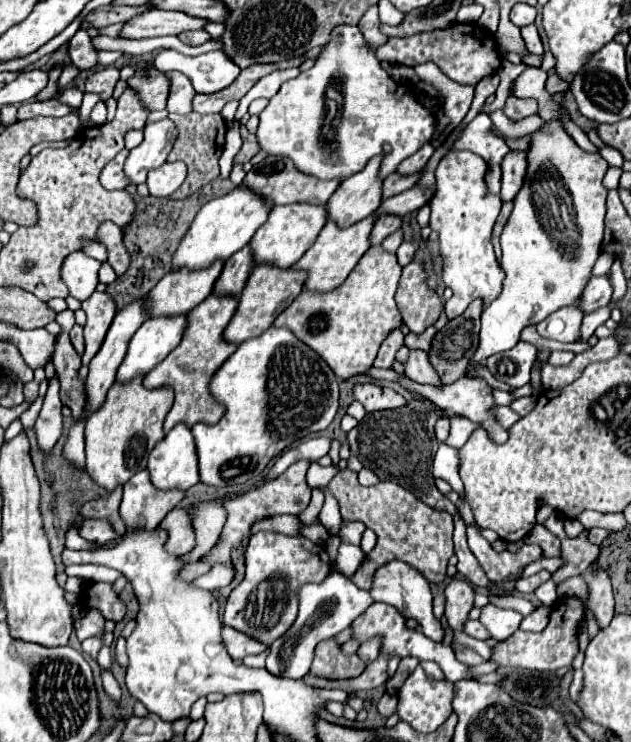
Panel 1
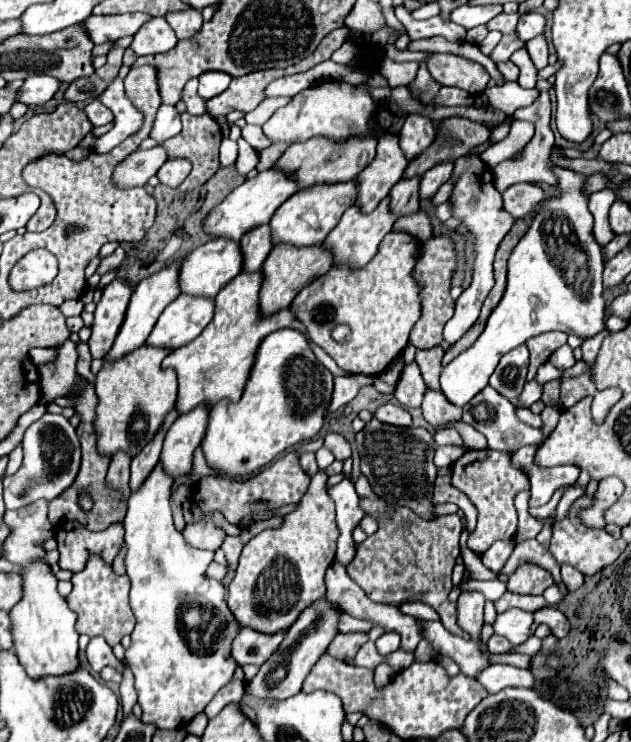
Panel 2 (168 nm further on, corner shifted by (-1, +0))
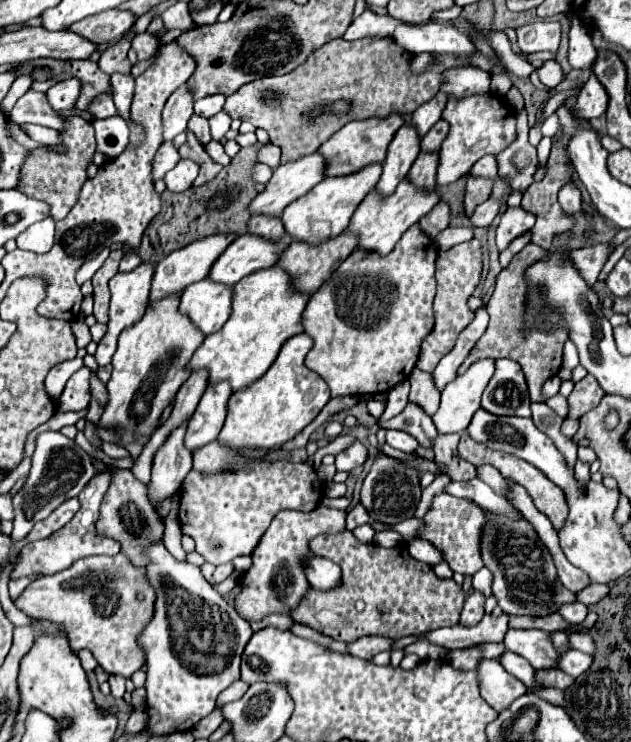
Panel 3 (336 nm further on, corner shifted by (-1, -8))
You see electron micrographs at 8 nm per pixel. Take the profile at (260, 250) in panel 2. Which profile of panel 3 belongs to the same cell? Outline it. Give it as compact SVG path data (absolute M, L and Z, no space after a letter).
M252 215L250 221L248 221L248 233L270 239L270 241L280 241L286 231L284 231L282 219L278 219L278 217Z

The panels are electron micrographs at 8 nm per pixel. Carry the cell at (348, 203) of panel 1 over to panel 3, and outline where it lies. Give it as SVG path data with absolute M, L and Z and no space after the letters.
M402 125L388 147L386 159L382 161L382 177L376 185L376 191L380 195L392 193L398 187L398 183L406 179L406 173L410 171L418 153L420 139L416 135L416 129L412 125Z

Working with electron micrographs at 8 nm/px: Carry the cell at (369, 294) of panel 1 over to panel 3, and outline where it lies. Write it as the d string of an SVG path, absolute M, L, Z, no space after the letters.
M412 225L396 243L388 255L376 255L368 251L354 251L334 275L310 295L310 301L302 313L304 331L314 339L312 349L306 355L306 365L316 371L336 395L376 395L390 391L396 383L408 379L416 365L420 343L432 331L432 299L436 293L434 261L438 255L436 243L426 237L418 225Z

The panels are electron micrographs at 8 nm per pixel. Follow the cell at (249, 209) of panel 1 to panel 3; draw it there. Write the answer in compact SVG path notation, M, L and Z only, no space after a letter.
M318 153L280 165L278 169L274 169L274 175L268 181L266 189L260 191L250 201L248 211L252 215L258 213L268 217L280 217L288 203L306 195L308 189L312 189L316 183L322 181L322 171L320 171L322 167L324 159Z

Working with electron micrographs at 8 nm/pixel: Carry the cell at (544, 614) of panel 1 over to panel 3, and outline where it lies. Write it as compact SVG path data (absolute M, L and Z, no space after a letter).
M556 631L556 633L550 633L550 639L552 639L552 645L556 651L568 651L570 649L570 643L568 643L568 633L566 631Z

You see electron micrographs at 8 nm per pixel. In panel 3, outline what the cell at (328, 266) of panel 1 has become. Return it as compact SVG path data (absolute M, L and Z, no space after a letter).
M402 181L396 191L388 197L380 197L376 191L370 191L364 201L358 205L356 213L350 219L348 225L348 233L358 237L358 249L366 249L372 253L380 253L380 255L388 255L392 251L392 247L396 245L396 241L402 237L402 233L412 227L414 223L418 223L420 217L424 217L436 203L440 201L440 197L436 195L436 191L418 191L414 185L410 185L408 181Z

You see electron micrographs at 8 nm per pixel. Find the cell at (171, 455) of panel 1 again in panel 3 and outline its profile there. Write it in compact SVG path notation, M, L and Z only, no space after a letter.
M228 383L210 385L206 393L202 395L194 415L188 421L188 429L184 435L184 447L188 451L196 451L212 441L216 441L216 435L220 433L220 427L226 419L226 405L232 395L232 389Z

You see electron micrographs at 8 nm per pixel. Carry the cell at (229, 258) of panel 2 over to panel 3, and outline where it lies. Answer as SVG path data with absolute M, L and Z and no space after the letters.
M246 233L232 241L224 249L224 253L214 261L208 279L234 287L246 275L276 265L280 251L288 247L290 241L290 235L284 235L280 241L268 241Z

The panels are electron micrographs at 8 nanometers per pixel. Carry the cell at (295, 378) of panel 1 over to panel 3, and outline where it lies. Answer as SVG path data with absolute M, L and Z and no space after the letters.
M304 333L288 339L272 367L244 391L232 393L228 403L226 423L218 435L218 443L232 449L264 449L272 451L292 441L308 423L316 419L322 407L330 399L328 385L320 381L312 369L306 367L304 359L312 347L312 339Z

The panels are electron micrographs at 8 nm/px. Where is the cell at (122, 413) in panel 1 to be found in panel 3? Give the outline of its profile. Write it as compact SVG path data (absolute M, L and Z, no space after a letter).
M168 297L148 305L144 317L118 337L112 377L106 383L108 403L100 417L100 427L112 431L122 443L134 443L140 437L152 435L164 407L168 407L182 383L190 377L186 365L200 347L204 335L200 335L186 315L178 313L178 303L178 297Z

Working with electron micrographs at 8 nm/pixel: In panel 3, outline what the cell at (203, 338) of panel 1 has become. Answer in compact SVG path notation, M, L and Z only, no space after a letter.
M278 265L260 269L244 277L234 287L230 319L218 333L212 333L204 339L204 343L196 349L194 357L190 359L188 369L192 373L206 369L210 385L230 381L232 391L252 385L268 371L282 343L304 331L300 315L306 303L308 295L292 291L290 277Z

